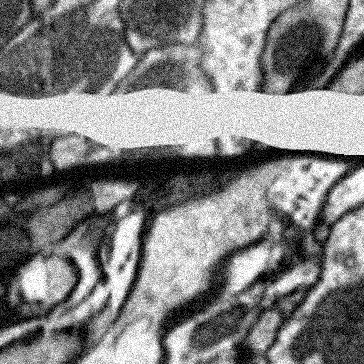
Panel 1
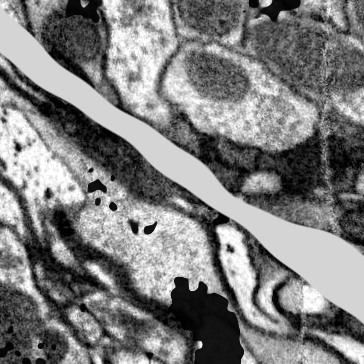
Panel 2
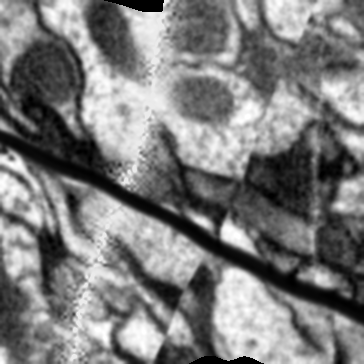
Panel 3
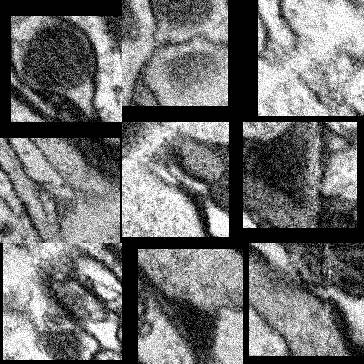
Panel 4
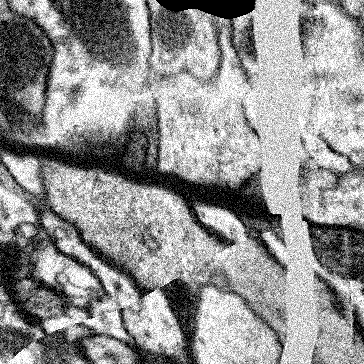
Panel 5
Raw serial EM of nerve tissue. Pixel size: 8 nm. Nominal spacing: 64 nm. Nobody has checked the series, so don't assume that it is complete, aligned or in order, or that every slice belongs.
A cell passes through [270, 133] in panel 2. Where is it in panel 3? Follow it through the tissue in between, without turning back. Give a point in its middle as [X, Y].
[221, 124]

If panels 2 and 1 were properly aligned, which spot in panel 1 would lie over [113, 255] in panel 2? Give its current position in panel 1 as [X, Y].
[240, 249]

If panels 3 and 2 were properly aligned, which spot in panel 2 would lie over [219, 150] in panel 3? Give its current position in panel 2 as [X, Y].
[240, 119]

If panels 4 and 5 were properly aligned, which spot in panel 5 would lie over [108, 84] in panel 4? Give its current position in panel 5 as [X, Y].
[68, 84]

